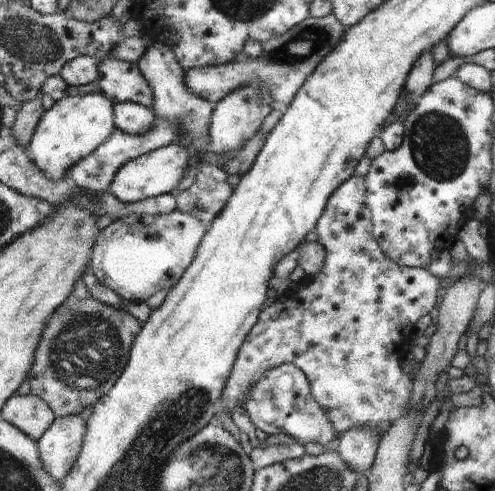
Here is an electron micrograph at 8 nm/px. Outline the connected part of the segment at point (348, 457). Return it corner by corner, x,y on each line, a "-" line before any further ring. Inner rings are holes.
364,426
343,432
334,444
340,456
362,475
375,462
380,439
376,430

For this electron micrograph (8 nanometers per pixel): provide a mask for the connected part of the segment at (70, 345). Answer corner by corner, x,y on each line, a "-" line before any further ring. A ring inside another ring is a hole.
74,294
52,316
48,330
44,332
43,343
36,354
35,367
28,375
27,382
30,382
35,395
43,397
51,404
57,417
78,416
88,406
99,403
116,386
116,382
123,378
128,363
131,362
136,339
142,331
143,324
132,313
114,308
93,296
82,300

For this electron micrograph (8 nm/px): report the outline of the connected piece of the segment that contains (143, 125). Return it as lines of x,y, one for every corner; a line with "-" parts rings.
118,102
115,105
116,124
124,132
148,134
154,130
158,116
153,108
134,102

